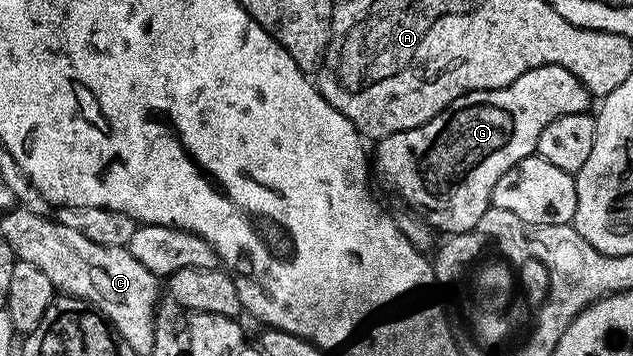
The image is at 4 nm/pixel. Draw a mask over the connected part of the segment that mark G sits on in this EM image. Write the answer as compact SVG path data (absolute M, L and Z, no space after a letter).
M541 65L524 75L520 75L520 79L508 83L508 87L477 89L471 93L460 95L460 99L456 99L448 107L444 107L444 111L440 111L432 119L428 119L428 123L424 123L420 127L412 127L408 131L400 131L396 135L388 135L382 138L381 141L373 146L372 161L376 169L376 164L378 164L378 169L382 172L383 179L411 205L407 206L417 216L421 217L431 229L442 235L453 235L463 233L464 231L472 231L472 227L476 227L476 223L480 223L480 215L484 215L484 211L492 208L492 191L496 187L496 183L500 183L500 175L504 175L512 167L516 167L516 163L520 163L520 159L535 156L538 140L540 139L540 131L544 131L544 127L548 127L548 123L552 123L552 119L560 119L560 115L576 115L577 113L587 112L591 108L589 106L590 101L592 102L592 94L582 86L580 79L576 79L576 75L572 75L572 71L568 71L559 65Z

